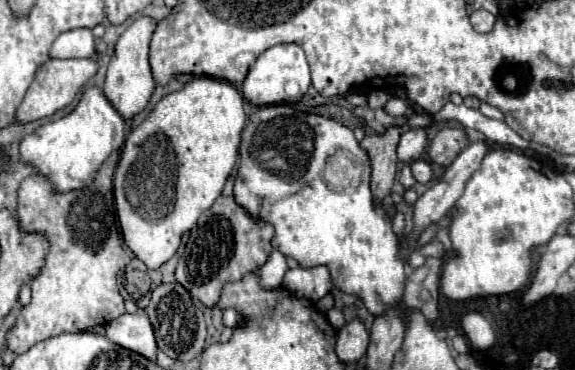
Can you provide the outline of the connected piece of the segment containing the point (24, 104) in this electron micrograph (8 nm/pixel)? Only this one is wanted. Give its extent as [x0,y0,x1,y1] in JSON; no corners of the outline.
[17,59,97,123]

